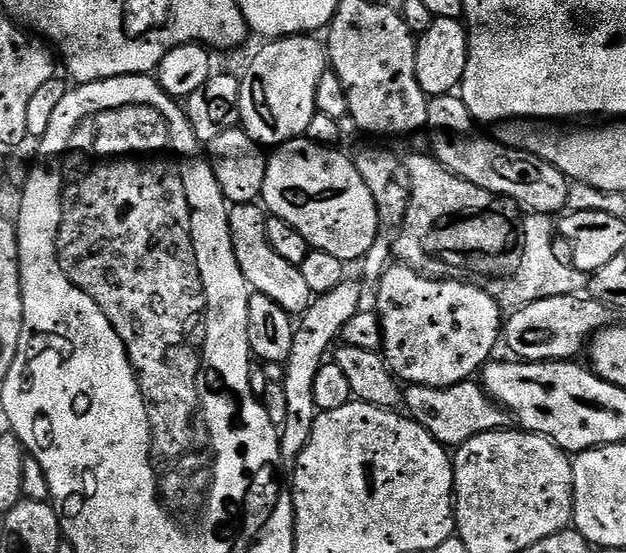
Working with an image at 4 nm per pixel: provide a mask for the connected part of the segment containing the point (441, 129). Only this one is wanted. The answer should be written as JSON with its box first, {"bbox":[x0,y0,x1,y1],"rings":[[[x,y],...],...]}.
{"bbox":[426,95,572,214],"rings":[[[461,95],[433,97],[428,103],[426,122],[431,129],[434,127],[432,155],[452,174],[488,190],[495,198],[505,198],[523,209],[530,208],[526,210],[534,214],[555,214],[554,212],[558,211],[561,213],[567,207],[565,204],[570,200],[572,187],[568,177],[547,160],[532,156],[529,152],[502,142],[493,144],[482,136],[473,136],[476,121],[470,115]]]}

